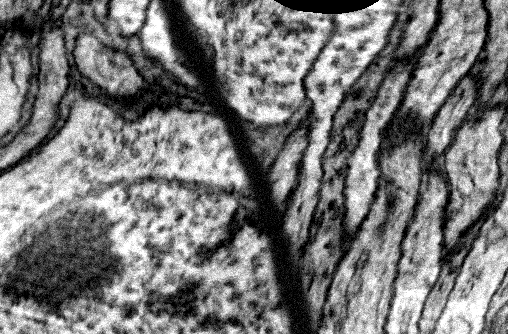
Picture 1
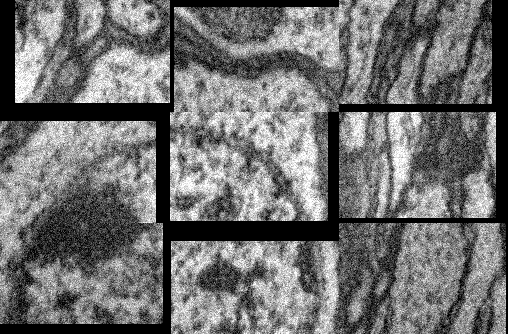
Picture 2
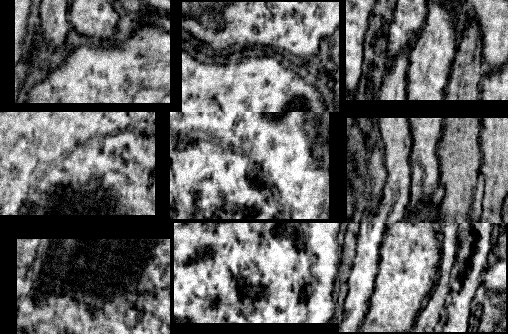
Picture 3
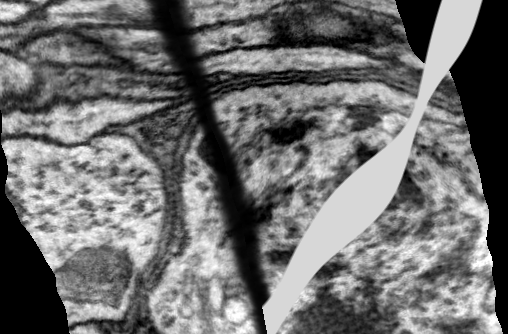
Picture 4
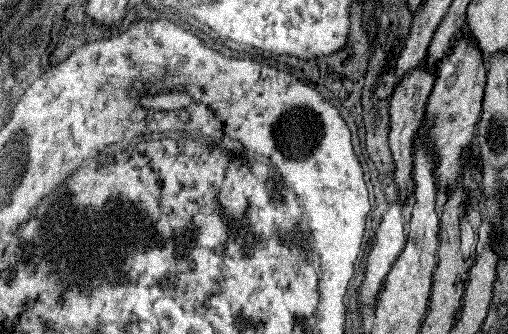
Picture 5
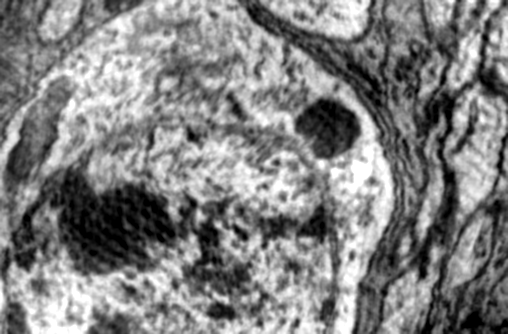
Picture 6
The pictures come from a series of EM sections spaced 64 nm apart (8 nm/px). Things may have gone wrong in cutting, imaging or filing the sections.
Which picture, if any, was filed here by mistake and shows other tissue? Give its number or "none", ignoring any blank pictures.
none

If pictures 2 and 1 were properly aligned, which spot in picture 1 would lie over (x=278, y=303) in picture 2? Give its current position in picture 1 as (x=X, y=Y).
(x=253, y=327)

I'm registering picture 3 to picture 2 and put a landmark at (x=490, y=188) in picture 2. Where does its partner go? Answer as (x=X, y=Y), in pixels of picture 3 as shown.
(x=486, y=187)

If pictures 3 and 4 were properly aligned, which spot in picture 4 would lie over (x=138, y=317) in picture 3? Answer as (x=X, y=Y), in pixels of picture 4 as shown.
(x=406, y=312)

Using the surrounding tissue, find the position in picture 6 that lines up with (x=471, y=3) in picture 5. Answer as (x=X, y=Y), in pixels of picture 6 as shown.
(x=491, y=19)

